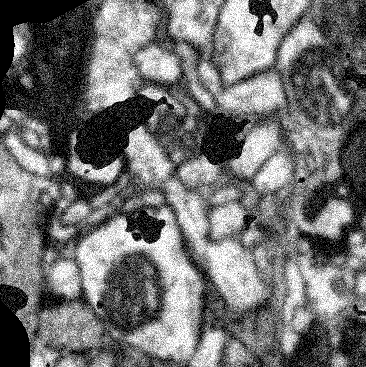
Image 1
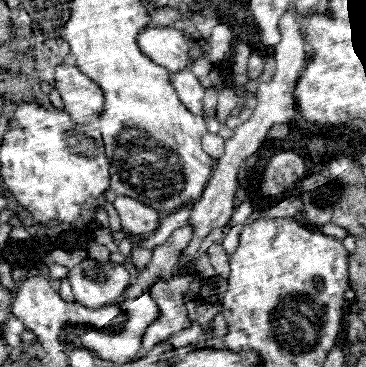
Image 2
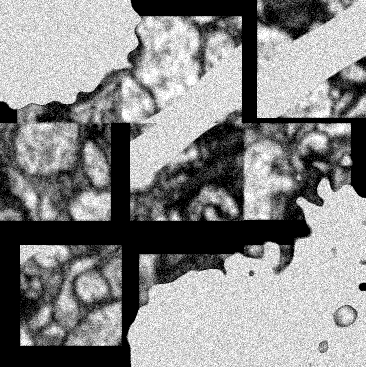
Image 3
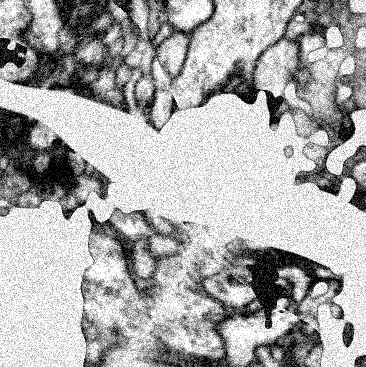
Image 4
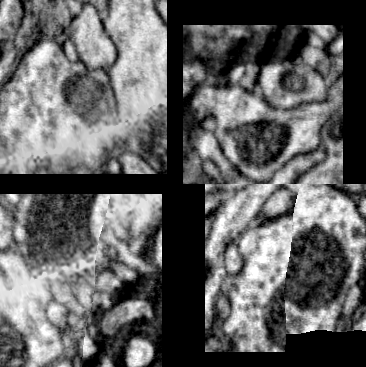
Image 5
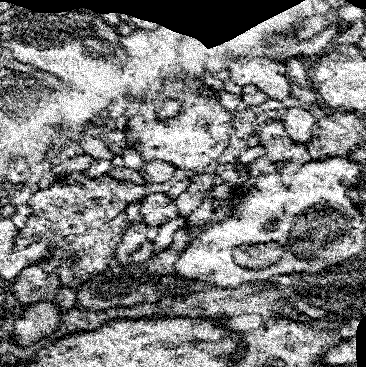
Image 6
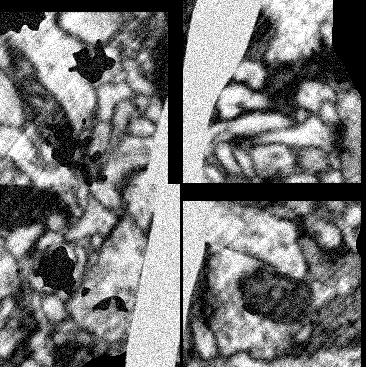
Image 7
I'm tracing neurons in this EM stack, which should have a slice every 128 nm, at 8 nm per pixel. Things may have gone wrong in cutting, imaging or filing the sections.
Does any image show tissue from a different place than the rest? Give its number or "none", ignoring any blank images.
6

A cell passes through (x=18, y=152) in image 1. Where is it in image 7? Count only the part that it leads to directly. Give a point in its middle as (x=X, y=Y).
(x=134, y=152)

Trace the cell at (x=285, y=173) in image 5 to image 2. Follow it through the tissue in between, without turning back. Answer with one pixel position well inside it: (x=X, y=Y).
(x=169, y=294)

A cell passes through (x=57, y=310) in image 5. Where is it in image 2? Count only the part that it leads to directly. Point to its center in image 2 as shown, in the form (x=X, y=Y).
(x=213, y=144)

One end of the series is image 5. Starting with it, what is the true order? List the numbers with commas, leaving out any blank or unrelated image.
5, 2, 4, 7, 3, 1

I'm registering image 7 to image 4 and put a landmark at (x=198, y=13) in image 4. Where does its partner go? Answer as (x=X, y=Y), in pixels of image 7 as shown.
(x=67, y=26)

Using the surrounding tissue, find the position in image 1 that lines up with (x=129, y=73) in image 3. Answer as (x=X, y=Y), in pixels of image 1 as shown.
(x=266, y=108)

